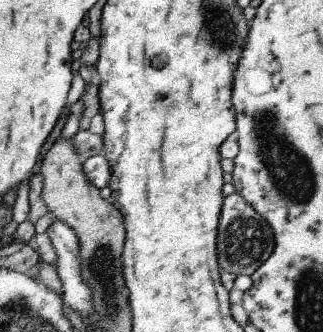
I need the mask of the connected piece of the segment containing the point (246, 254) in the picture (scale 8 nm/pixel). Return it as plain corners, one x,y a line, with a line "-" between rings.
232,192
230,196
226,196
222,202
216,234
216,254
220,270
234,276
250,276
270,256
273,246
273,234
266,220
254,212
254,208
238,193

